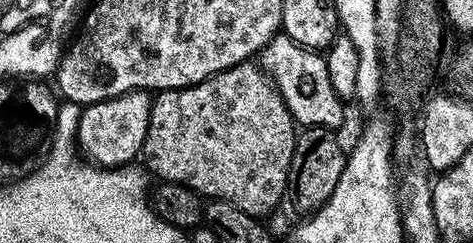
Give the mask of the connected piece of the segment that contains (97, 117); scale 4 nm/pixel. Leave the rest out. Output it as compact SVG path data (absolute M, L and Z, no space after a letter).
M133 90L131 94L122 94L119 98L109 98L85 107L81 111L78 127L77 145L81 147L81 155L103 169L117 169L135 161L139 154L135 150L124 150L124 146L128 146L130 132L138 132L138 143L144 144L150 123L151 101L147 91Z

